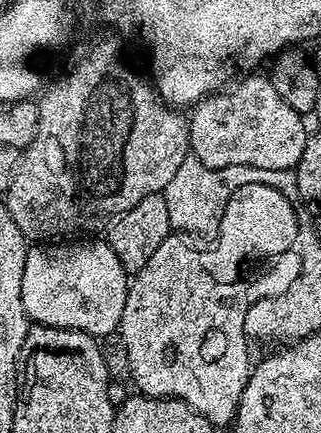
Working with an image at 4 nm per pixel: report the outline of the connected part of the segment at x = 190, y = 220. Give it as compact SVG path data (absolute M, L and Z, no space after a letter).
M190 156L183 160L183 164L179 164L175 176L171 176L171 184L167 184L163 192L167 200L167 216L171 216L172 229L182 235L192 236L193 228L197 228L197 214L199 214L199 220L203 224L203 240L213 240L215 231L223 220L223 208L227 208L227 200L245 184L284 192L298 207L302 205L297 175L293 170L272 170L250 166L228 166L212 170L204 166L198 158Z

